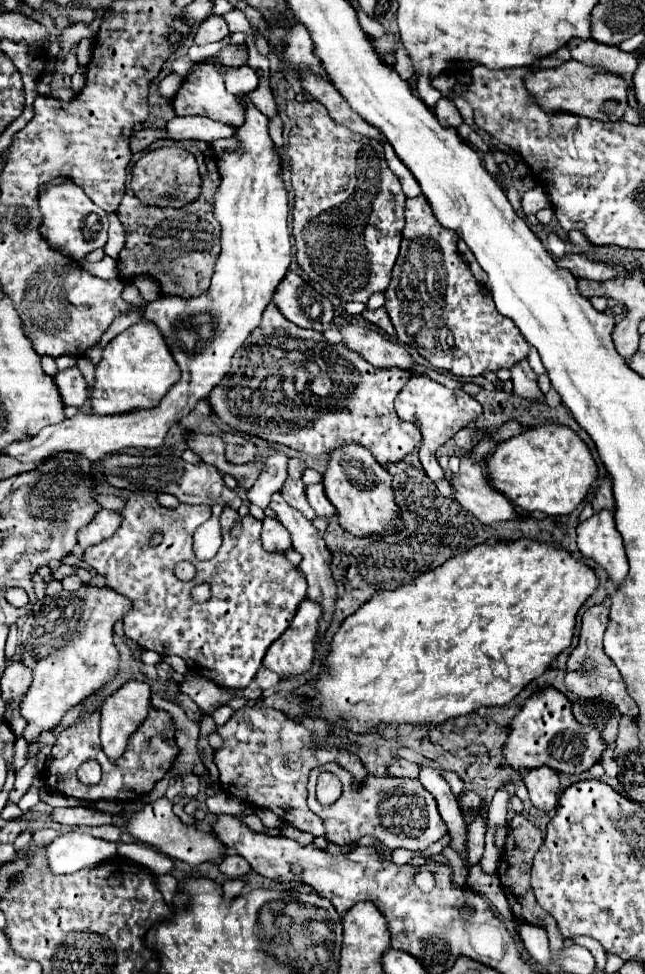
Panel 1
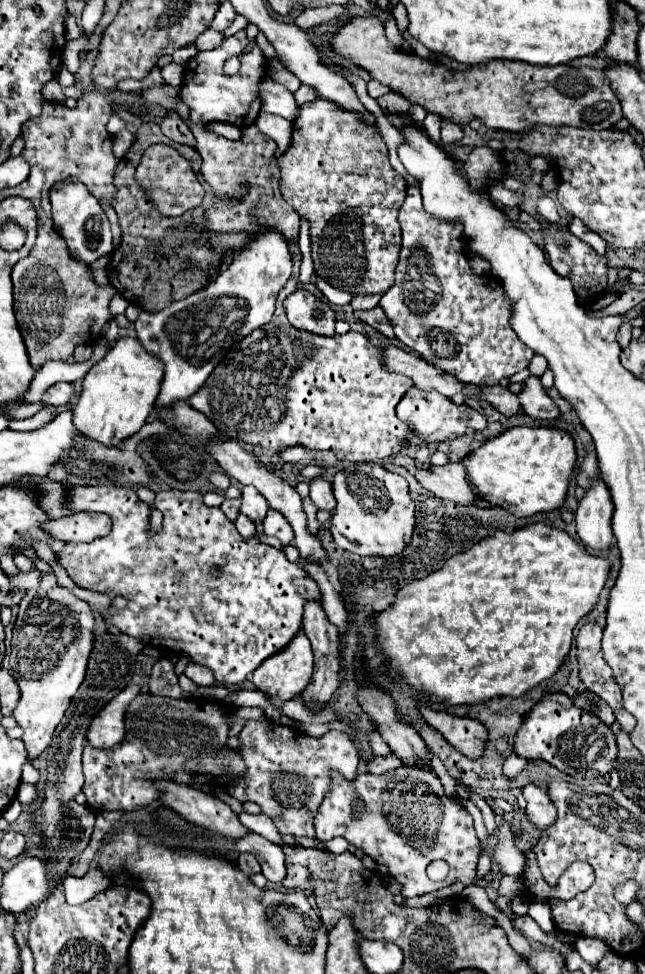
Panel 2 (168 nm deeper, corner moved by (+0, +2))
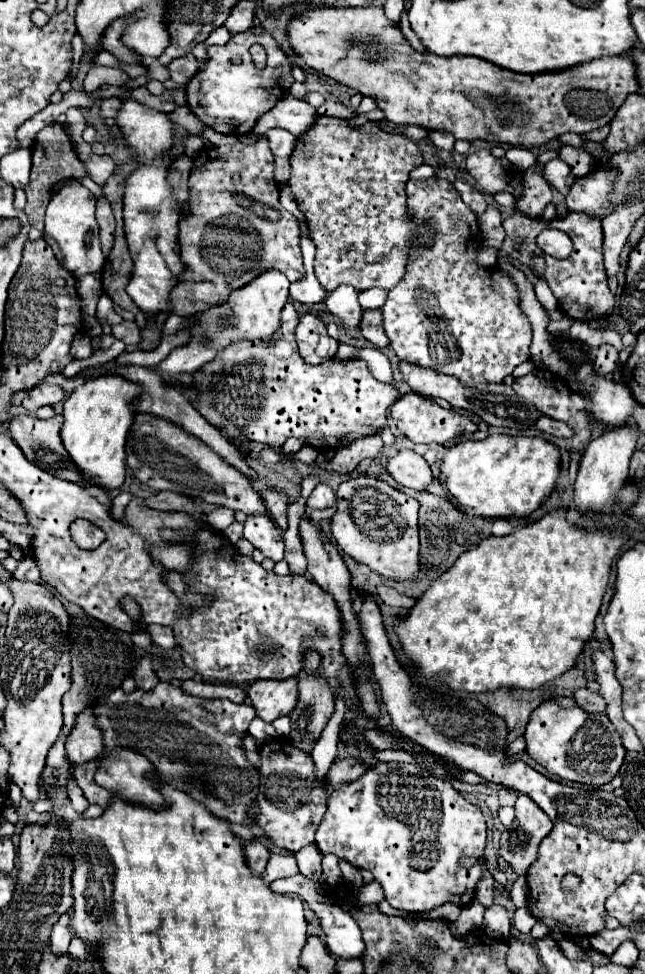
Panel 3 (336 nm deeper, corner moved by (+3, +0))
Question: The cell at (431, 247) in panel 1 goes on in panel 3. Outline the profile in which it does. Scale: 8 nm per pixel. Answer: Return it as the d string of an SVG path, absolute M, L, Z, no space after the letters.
M409 179L407 183L407 215L413 225L431 229L433 241L429 245L411 241L409 263L403 279L389 291L383 305L383 325L395 355L407 363L435 369L437 373L453 375L465 387L479 383L501 383L513 373L517 365L529 361L531 323L519 311L519 295L513 281L497 267L479 267L477 251L481 247L481 233L475 213L461 201L447 179Z

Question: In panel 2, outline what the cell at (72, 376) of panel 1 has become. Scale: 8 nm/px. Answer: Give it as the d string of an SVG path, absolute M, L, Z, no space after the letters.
M56 383L42 395L42 401L46 405L66 405L72 401L72 395L74 395L74 389L70 383Z

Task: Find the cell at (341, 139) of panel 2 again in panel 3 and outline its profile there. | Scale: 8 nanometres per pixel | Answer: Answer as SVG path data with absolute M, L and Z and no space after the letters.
M313 123L309 131L297 137L297 145L291 153L289 187L309 221L311 239L317 247L315 275L325 291L331 293L343 283L353 285L357 291L371 287L391 291L401 281L409 255L407 241L413 237L413 225L405 211L405 185L417 161L423 161L423 157L411 139L399 133L387 133L377 125L351 129L345 123Z

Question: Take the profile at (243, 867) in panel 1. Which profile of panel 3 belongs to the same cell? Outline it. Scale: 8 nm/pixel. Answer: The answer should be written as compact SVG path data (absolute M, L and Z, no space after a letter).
M247 843L245 845L245 863L253 875L261 875L265 871L267 859L269 859L269 849L261 843Z

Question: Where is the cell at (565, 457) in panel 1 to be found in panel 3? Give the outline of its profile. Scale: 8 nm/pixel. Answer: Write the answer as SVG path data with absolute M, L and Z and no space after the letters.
M491 435L483 441L463 441L447 451L439 481L447 487L451 503L465 513L481 517L527 517L553 493L561 471L559 447L541 437Z

